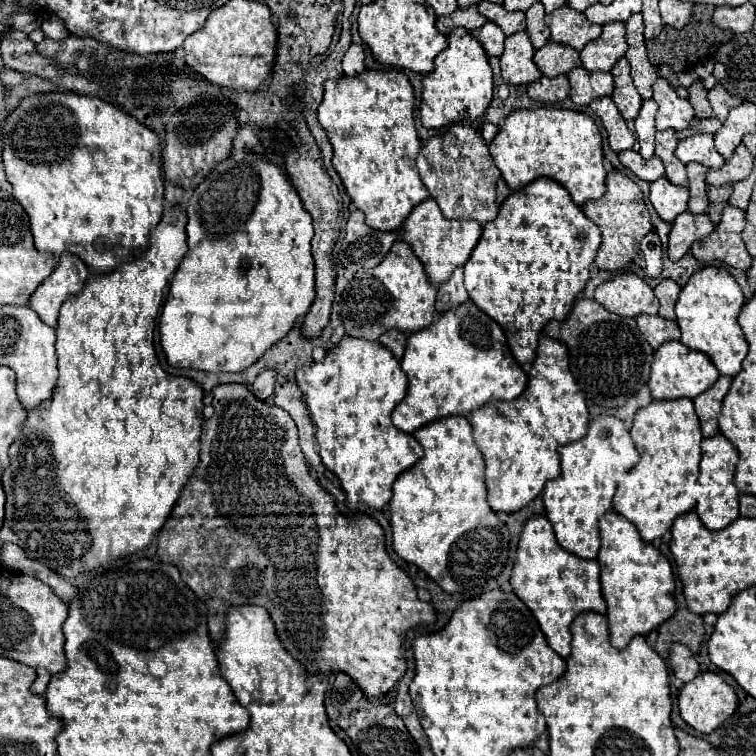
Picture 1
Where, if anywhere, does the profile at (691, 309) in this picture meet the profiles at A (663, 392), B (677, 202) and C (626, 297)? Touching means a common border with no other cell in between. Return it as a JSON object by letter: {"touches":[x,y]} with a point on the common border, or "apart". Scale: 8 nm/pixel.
{"A":{"touches":[701,352]},"B":"apart","C":"apart"}

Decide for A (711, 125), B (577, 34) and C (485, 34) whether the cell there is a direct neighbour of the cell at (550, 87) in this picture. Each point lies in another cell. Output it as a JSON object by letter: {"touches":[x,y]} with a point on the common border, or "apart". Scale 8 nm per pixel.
{"A":"apart","B":"apart","C":"apart"}

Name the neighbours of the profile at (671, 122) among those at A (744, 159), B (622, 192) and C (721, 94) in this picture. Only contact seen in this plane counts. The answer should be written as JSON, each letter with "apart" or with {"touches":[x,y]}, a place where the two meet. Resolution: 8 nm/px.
{"A":"apart","B":"apart","C":"apart"}

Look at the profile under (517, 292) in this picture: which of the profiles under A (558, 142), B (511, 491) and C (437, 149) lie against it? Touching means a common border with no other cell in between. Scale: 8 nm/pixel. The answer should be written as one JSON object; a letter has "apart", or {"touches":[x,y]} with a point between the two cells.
{"A":{"touches":[553,180]},"B":{"touches":[536,350]},"C":{"touches":[495,217]}}

